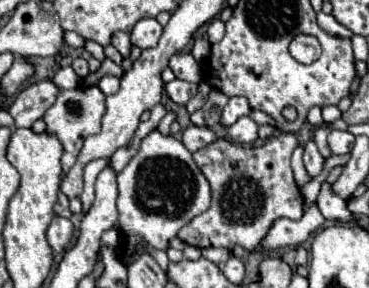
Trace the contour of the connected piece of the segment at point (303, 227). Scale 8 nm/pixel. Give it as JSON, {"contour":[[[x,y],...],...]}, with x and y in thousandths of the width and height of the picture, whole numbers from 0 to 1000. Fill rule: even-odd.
{"contour":[[[848,705],[827,733],[821,760],[810,760],[810,767],[751,760],[745,781],[729,795],[724,823],[713,830],[713,844],[702,851],[702,865],[745,872],[745,865],[778,858],[778,851],[816,851],[875,774],[881,774],[881,760],[864,753],[864,719]]]}

